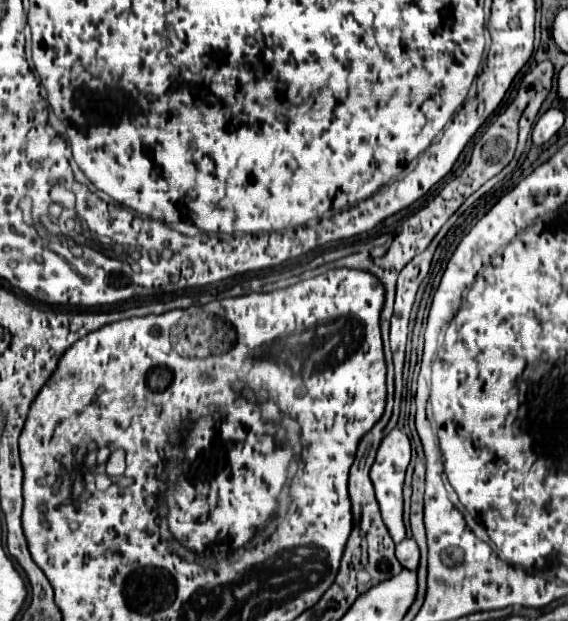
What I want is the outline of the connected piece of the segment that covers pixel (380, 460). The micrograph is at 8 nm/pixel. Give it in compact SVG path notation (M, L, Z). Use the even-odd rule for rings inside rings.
M392 429L380 443L376 461L372 465L370 471L370 479L374 483L374 491L376 491L376 499L380 503L380 511L382 511L382 519L392 535L392 539L396 543L400 543L406 537L406 525L404 525L404 499L402 499L402 485L404 485L404 473L406 467L410 463L410 439L406 433L402 433L400 429Z

